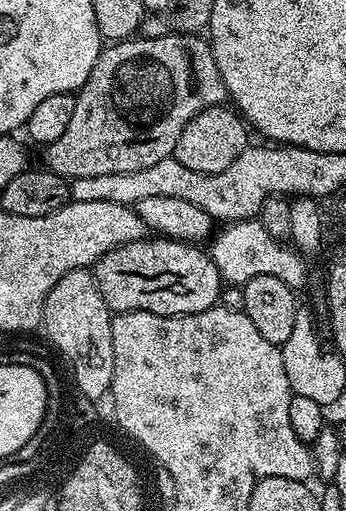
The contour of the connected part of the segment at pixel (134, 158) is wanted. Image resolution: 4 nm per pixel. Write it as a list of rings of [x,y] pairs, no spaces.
[[[168,32],[148,38],[146,36],[132,36],[126,40],[115,40],[104,45],[97,56],[97,64],[93,64],[93,72],[89,72],[89,80],[75,94],[75,107],[70,123],[57,140],[45,146],[43,158],[46,169],[54,174],[60,174],[65,179],[80,178],[81,176],[110,176],[112,172],[141,172],[141,168],[149,168],[158,164],[160,160],[172,157],[177,148],[177,140],[181,140],[181,132],[185,132],[185,124],[193,120],[201,111],[208,110],[210,106],[221,106],[228,101],[227,89],[221,80],[221,72],[217,68],[217,60],[211,51],[210,41],[199,34],[184,34],[182,32]]]

